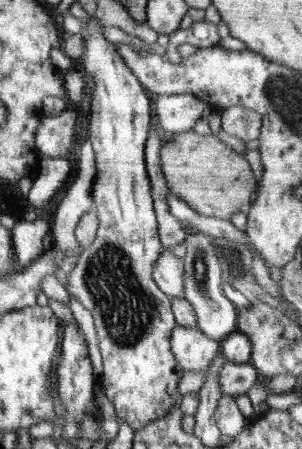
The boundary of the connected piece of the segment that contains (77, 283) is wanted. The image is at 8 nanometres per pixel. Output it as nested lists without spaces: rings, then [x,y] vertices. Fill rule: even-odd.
[[[97,18],[86,21],[85,31],[81,34],[85,40],[85,50],[78,60],[78,67],[95,86],[92,89],[88,140],[92,143],[96,159],[97,178],[92,196],[99,224],[95,241],[88,248],[82,249],[77,267],[67,272],[67,292],[89,310],[95,323],[103,363],[103,373],[98,378],[98,385],[103,386],[103,392],[113,404],[117,417],[138,432],[149,422],[167,415],[175,403],[179,403],[179,381],[185,372],[171,351],[171,332],[177,326],[171,310],[171,299],[153,282],[155,263],[164,251],[159,239],[152,187],[144,158],[153,119],[153,97],[143,89],[133,70],[129,69],[124,57],[117,50],[118,44],[103,37],[101,27]]]

